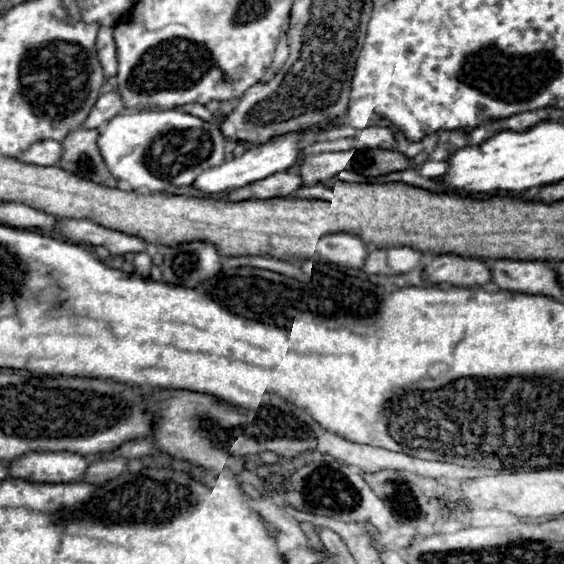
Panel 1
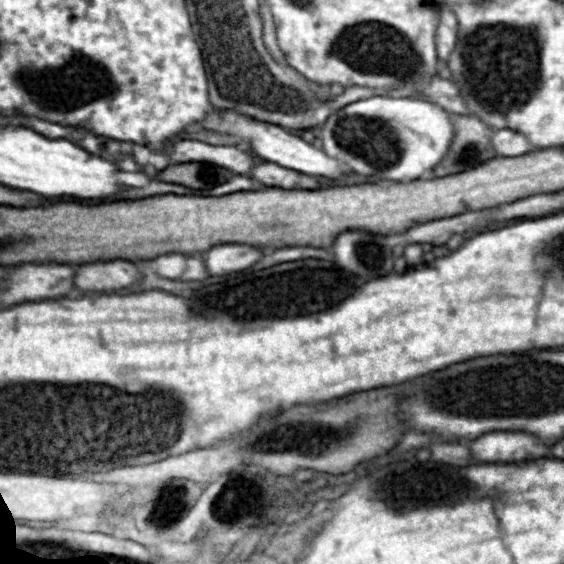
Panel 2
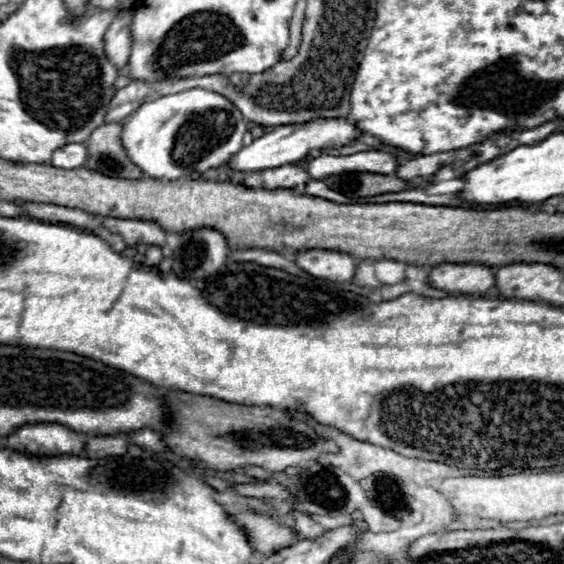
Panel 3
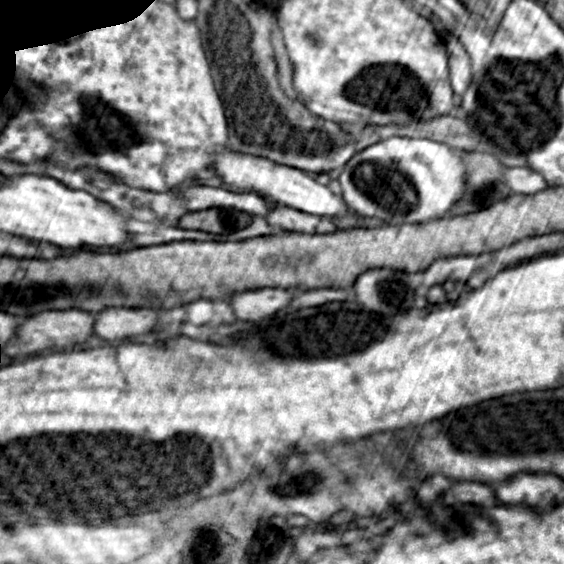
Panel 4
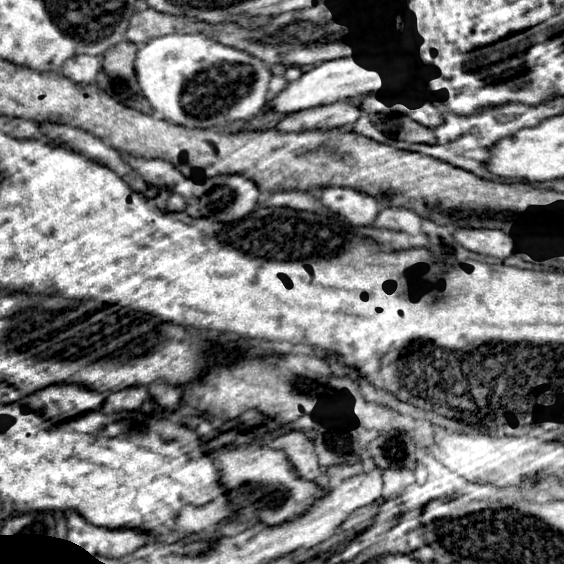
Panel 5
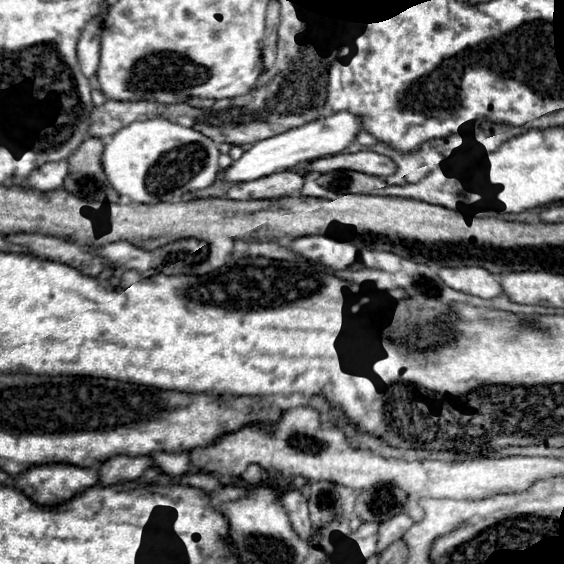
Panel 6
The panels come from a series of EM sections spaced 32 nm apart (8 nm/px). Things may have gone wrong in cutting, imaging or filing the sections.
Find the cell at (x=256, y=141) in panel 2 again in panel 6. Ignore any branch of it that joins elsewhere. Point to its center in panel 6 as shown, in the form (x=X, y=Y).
(x=328, y=136)

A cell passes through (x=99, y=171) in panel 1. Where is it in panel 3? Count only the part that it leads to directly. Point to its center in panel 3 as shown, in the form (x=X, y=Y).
(x=106, y=153)

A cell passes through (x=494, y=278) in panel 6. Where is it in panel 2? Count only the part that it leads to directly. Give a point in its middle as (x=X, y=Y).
(x=110, y=277)

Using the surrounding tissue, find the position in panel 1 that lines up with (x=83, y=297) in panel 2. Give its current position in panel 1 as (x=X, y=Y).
(x=484, y=290)

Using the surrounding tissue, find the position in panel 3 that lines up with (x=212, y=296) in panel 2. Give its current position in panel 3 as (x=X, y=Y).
(x=351, y=303)

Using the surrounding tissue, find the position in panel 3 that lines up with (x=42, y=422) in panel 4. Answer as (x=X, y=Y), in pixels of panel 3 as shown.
(x=539, y=368)

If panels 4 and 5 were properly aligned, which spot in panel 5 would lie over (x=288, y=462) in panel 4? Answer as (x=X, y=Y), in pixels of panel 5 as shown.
(x=320, y=365)

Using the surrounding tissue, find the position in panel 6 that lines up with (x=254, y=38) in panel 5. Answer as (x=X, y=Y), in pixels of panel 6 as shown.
(x=204, y=120)

